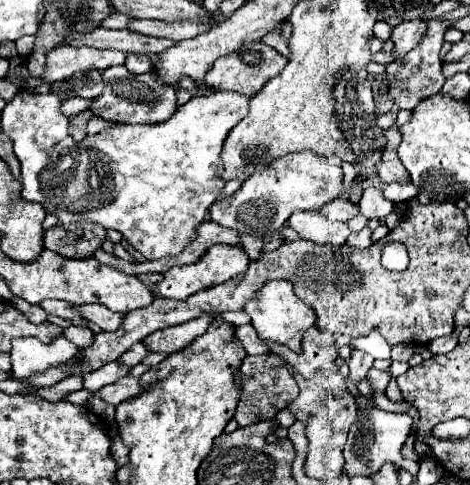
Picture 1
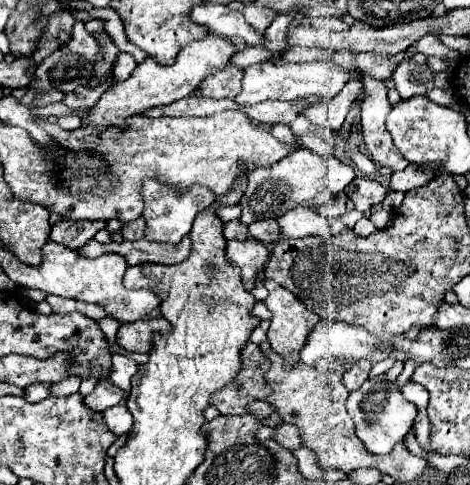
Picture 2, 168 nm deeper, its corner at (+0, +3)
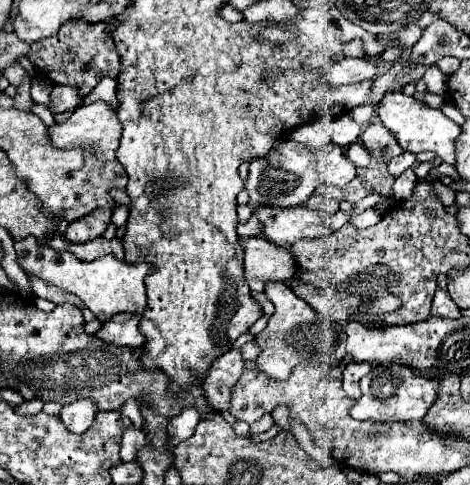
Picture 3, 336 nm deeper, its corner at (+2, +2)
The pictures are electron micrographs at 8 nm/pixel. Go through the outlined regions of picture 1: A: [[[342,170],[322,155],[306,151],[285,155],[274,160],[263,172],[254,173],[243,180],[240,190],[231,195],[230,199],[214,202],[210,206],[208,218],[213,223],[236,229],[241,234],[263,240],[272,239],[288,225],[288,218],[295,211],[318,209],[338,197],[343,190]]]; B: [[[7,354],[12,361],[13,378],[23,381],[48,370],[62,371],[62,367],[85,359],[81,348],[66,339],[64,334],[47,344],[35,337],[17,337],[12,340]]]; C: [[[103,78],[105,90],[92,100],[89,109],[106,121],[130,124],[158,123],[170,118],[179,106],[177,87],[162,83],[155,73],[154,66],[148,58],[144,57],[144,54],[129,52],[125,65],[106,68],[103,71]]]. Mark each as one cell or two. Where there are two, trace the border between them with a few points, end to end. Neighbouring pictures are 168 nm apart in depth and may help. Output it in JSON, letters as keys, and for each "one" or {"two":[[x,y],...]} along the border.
{"A":"one","B":"one","C":{"two":[[125,65],[130,72],[136,74],[153,69]]}}

